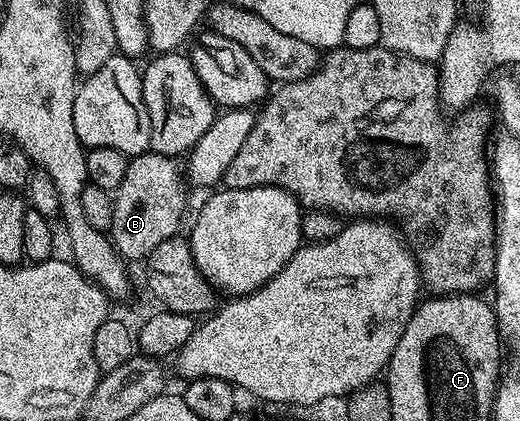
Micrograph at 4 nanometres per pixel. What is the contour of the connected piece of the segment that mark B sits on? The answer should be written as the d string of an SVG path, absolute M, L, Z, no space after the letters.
M147 152L130 158L124 180L112 191L114 207L108 237L123 259L144 260L164 240L175 237L186 214L188 182L177 157Z

